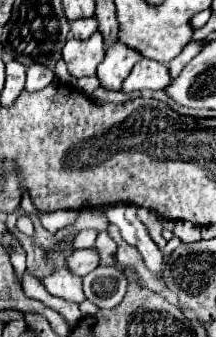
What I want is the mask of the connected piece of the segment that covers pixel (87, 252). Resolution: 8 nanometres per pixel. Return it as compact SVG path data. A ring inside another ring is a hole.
M79 249L69 257L69 269L75 275L85 277L99 265L99 251L97 249Z

